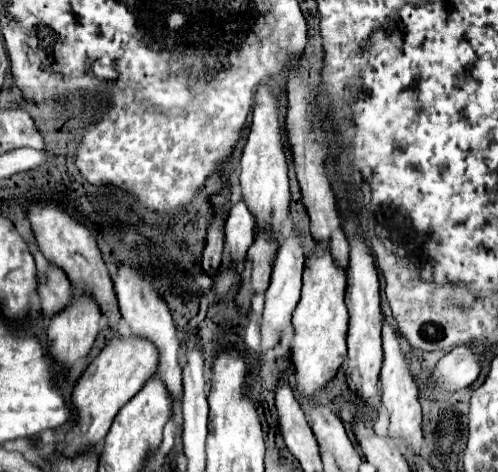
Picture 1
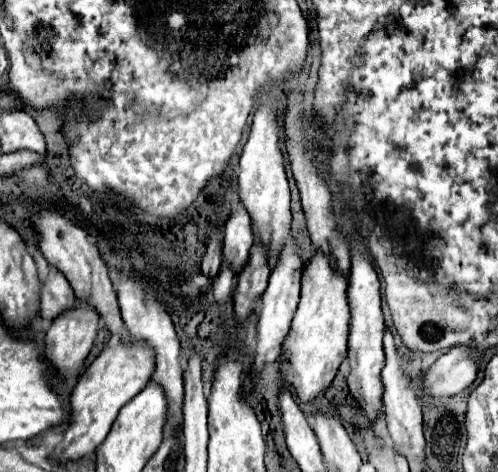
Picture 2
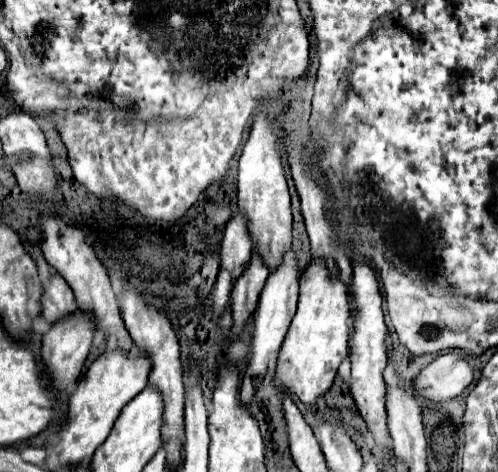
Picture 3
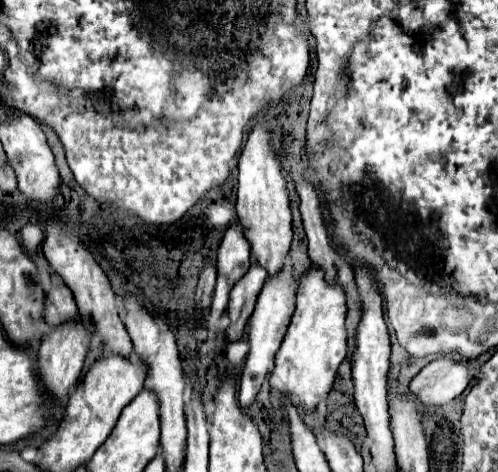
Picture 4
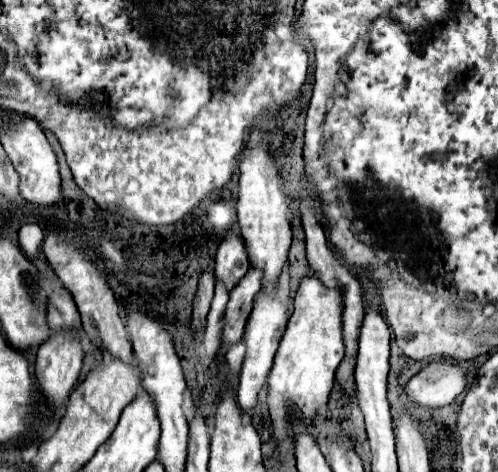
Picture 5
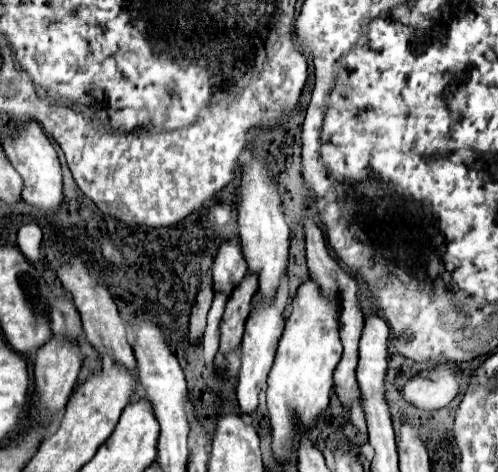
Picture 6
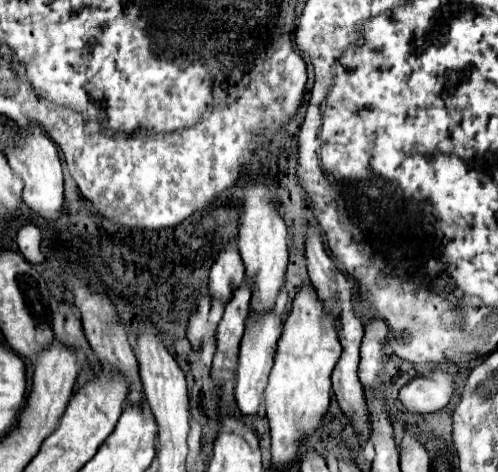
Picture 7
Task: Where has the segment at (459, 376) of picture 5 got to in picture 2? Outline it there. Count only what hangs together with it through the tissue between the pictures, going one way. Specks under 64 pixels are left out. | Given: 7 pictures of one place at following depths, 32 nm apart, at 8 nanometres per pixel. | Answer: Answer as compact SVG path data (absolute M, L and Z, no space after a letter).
M456 346L430 366L424 386L432 396L452 396L468 388L476 374L478 364L472 362L472 352L466 346Z

